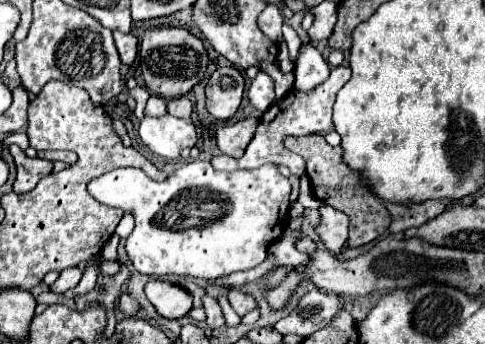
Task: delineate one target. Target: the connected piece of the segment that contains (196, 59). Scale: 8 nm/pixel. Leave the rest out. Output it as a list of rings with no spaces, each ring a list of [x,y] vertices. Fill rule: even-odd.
[[[179,27],[149,29],[141,41],[139,61],[141,61],[141,75],[145,79],[145,87],[149,89],[149,93],[161,95],[165,99],[187,95],[205,77],[209,65],[203,41],[191,35],[187,29]]]

